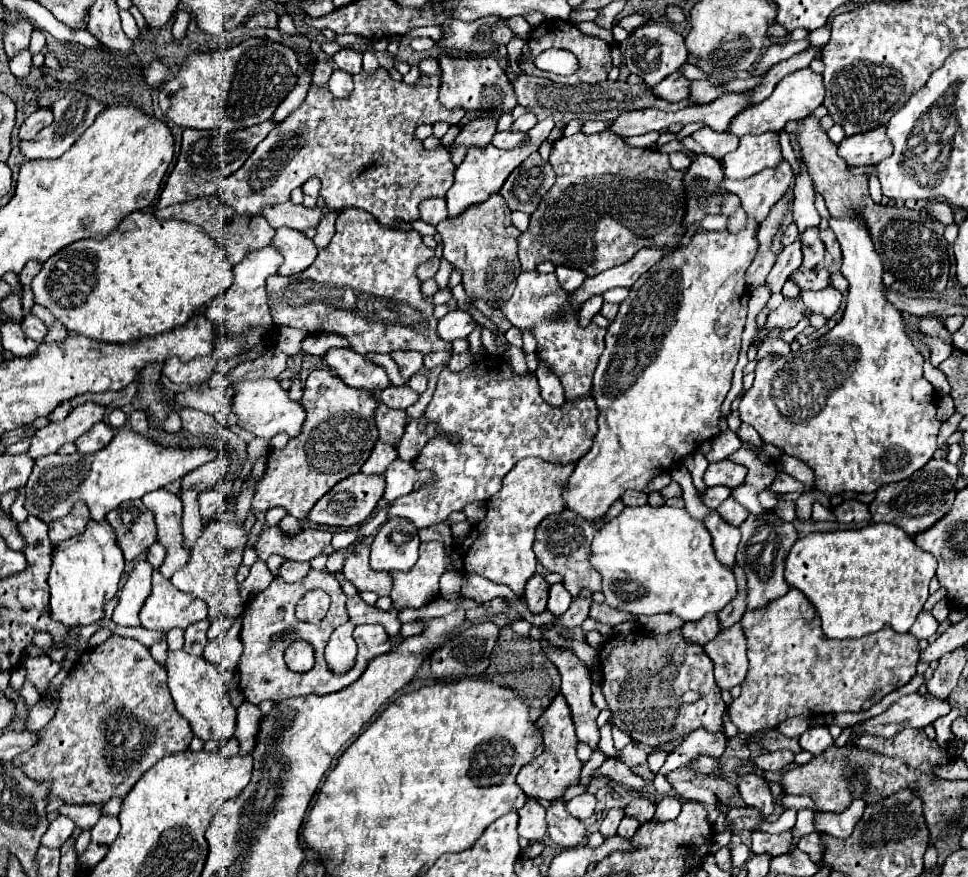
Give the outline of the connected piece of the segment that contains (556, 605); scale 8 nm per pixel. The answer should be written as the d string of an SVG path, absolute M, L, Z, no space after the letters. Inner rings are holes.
M556 583L550 587L550 599L548 599L548 609L554 613L554 615L562 615L568 611L572 603L572 597L570 593L564 589L562 583Z

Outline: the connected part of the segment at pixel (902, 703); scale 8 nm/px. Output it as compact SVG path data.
M920 693L904 695L898 701L894 701L884 713L852 725L850 741L856 743L856 739L862 733L880 735L884 739L890 739L904 727L924 727L948 713L950 713L950 705L932 695L926 695L926 697L922 697Z

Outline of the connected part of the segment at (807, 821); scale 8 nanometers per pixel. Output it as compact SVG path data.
M801 809L797 811L796 823L793 827L793 847L794 850L797 848L799 840L806 834L811 832L821 833L814 826L813 812L810 809Z

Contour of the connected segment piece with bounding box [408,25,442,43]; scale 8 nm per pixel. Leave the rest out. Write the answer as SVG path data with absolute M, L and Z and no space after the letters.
M432 25L432 27L420 27L420 29L412 29L408 35L412 37L430 37L436 43L442 39L442 27L440 25Z

